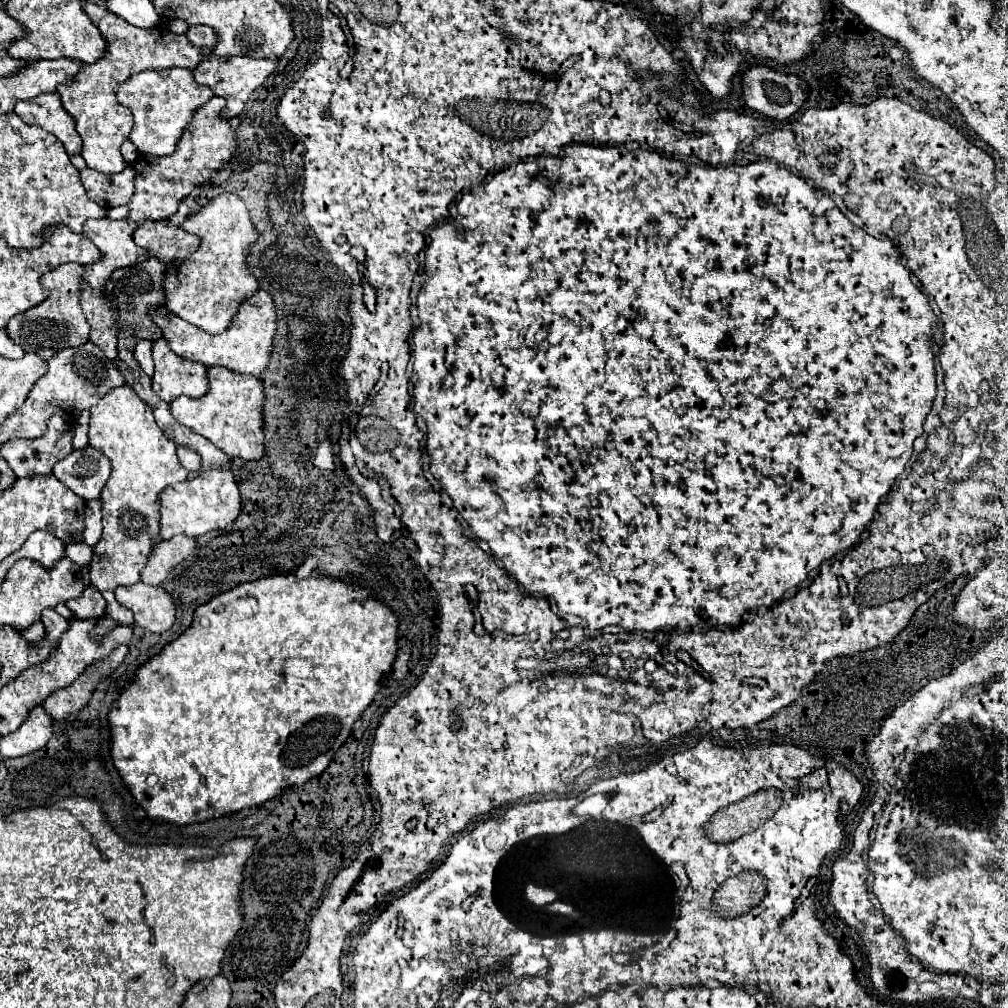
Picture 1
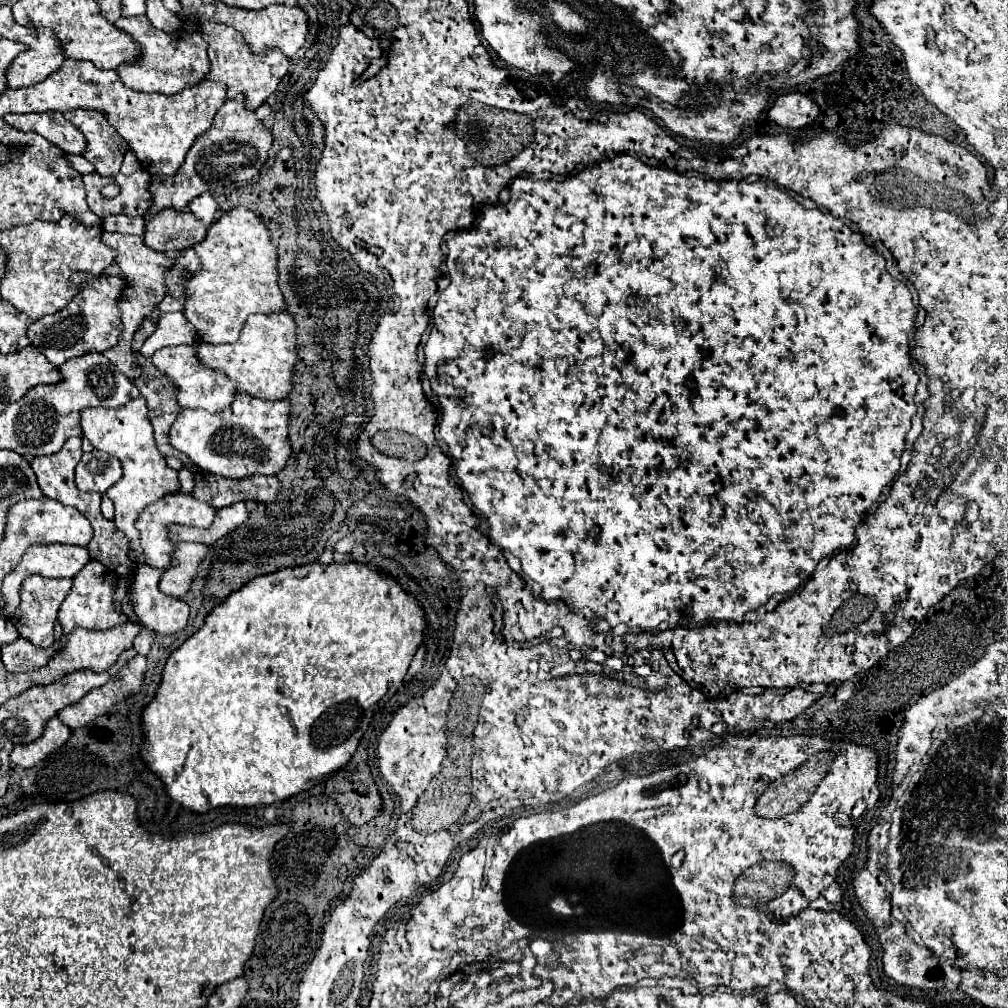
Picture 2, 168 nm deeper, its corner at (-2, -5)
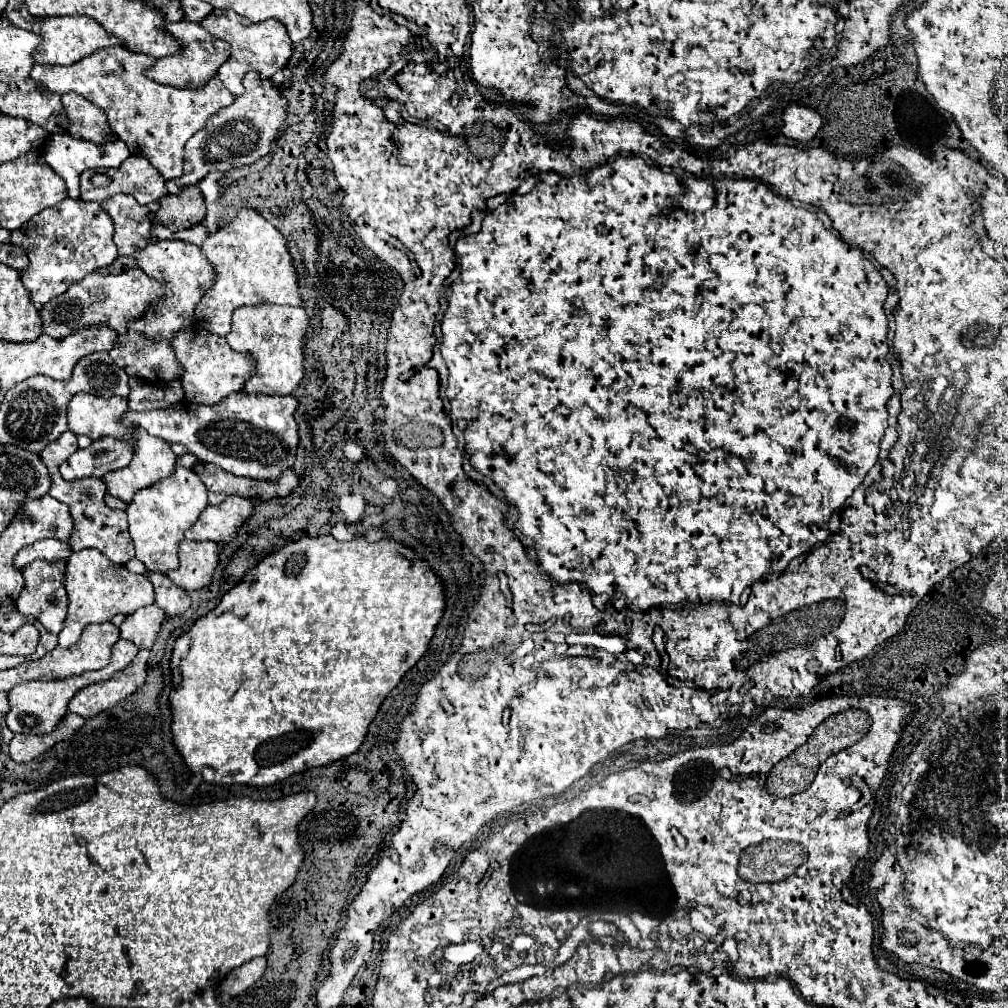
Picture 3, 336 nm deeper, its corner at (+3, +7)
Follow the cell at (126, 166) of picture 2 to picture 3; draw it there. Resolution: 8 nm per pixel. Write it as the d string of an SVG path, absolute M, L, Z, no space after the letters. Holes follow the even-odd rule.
M55 133L45 143L45 161L67 183L67 195L71 199L79 199L79 175L85 169L117 169L129 155L131 153L129 153L127 145L121 139L95 145L91 141L73 139L67 133Z

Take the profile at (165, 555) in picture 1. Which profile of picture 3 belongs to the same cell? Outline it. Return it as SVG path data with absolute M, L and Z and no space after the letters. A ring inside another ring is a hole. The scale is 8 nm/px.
M183 541L179 545L179 569L169 571L167 577L185 591L203 589L211 583L213 571L219 563L219 545L217 543L195 543Z

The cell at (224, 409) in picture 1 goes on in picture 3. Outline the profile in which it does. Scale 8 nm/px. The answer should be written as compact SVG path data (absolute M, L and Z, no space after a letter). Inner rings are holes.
M243 391L225 397L217 405L199 405L193 409L189 403L175 405L171 409L163 411L143 411L143 413L133 413L127 411L121 421L127 427L143 427L149 435L161 437L169 443L181 443L185 445L193 455L197 455L199 461L215 463L223 467L227 473L237 475L237 477L249 477L249 479L263 479L263 481L277 481L279 475L293 467L295 463L295 453L299 445L299 435L297 435L297 421L295 421L295 411L297 411L297 399L293 395L287 397L269 397L269 395L243 395Z

